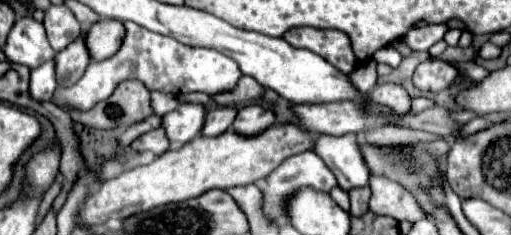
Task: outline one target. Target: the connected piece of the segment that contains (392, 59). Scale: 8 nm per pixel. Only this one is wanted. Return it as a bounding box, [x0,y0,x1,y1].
[373,46,402,68]

